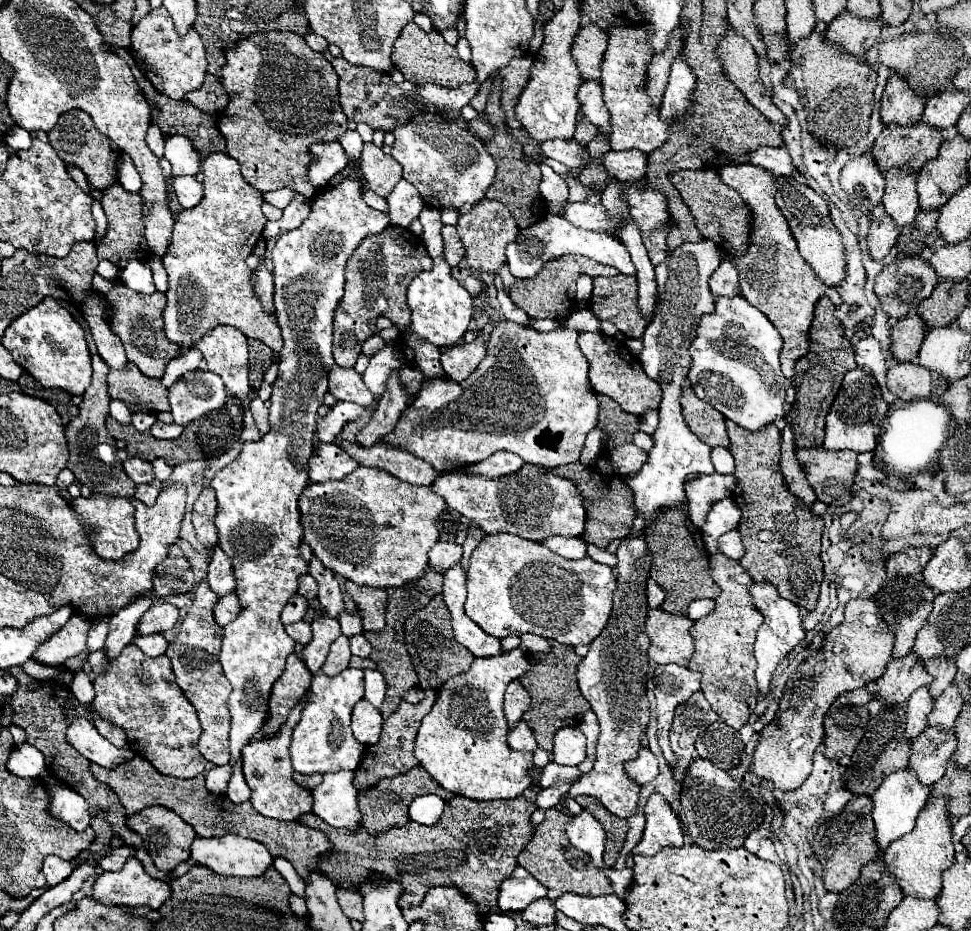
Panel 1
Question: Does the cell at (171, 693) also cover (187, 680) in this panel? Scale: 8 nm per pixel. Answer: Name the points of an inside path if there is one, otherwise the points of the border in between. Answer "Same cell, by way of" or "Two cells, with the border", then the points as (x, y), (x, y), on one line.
Two cells, with the border (165, 654), (171, 661), (177, 686), (181, 688), (187, 700), (191, 702), (196, 710), (202, 728), (198, 749), (207, 762)

